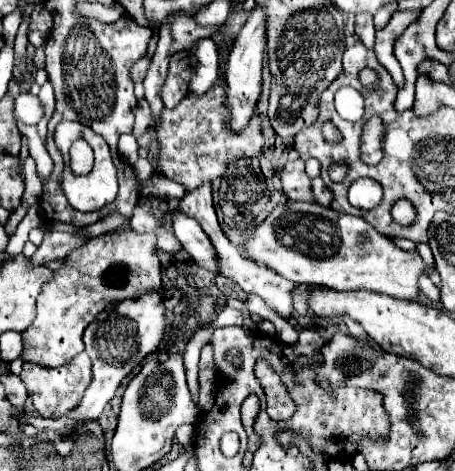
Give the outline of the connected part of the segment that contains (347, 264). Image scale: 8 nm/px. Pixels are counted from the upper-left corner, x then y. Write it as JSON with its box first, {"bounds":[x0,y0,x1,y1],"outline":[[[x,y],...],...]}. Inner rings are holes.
{"bounds":[243,201,427,299],"outline":[[[287,201],[245,235],[243,255],[271,267],[295,285],[323,285],[337,291],[367,289],[397,299],[417,299],[419,273],[427,273],[419,255],[399,249],[361,217],[333,211],[319,203]]]}

